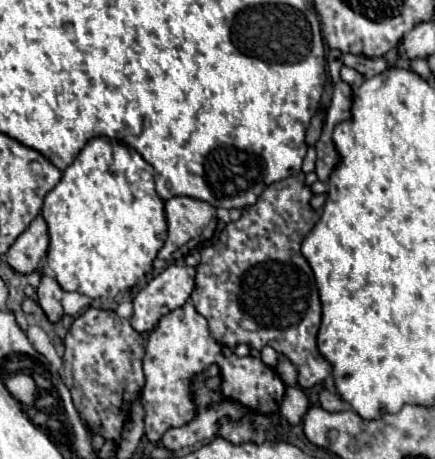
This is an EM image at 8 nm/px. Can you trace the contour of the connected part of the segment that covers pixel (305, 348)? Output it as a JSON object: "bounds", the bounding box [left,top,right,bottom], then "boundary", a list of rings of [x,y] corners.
{"bounds":[191,174,333,388],"boundary":[[[297,174],[297,176],[289,176],[289,178],[281,180],[281,182],[275,182],[275,184],[267,186],[267,188],[261,192],[261,196],[257,198],[257,202],[255,202],[253,206],[247,206],[247,208],[243,210],[243,214],[241,214],[241,218],[239,218],[237,222],[229,222],[229,224],[223,228],[223,232],[221,232],[221,236],[219,236],[219,242],[217,242],[215,246],[209,246],[209,248],[203,248],[203,250],[201,250],[201,264],[197,266],[197,286],[195,286],[193,294],[191,294],[191,300],[193,300],[195,310],[207,320],[209,330],[211,330],[213,338],[217,338],[217,342],[221,342],[221,344],[225,344],[225,346],[229,346],[229,348],[233,348],[233,346],[237,346],[237,344],[247,344],[249,348],[257,348],[257,350],[261,350],[263,346],[271,346],[275,352],[285,354],[285,356],[295,364],[297,374],[299,374],[299,386],[301,386],[301,388],[311,388],[311,386],[315,386],[315,384],[321,384],[325,378],[329,378],[331,372],[333,372],[333,368],[331,368],[331,364],[329,364],[329,362],[319,354],[319,350],[317,350],[317,330],[319,330],[319,324],[321,324],[321,302],[319,302],[319,294],[317,294],[317,286],[315,286],[315,278],[313,278],[311,266],[307,264],[307,260],[305,260],[303,254],[301,254],[301,242],[305,240],[305,236],[313,230],[313,226],[315,226],[317,220],[319,220],[317,212],[311,210],[311,206],[309,206],[309,198],[311,198],[313,194],[311,194],[311,190],[305,186],[303,180],[305,180],[305,176],[303,176],[303,174]]]}

